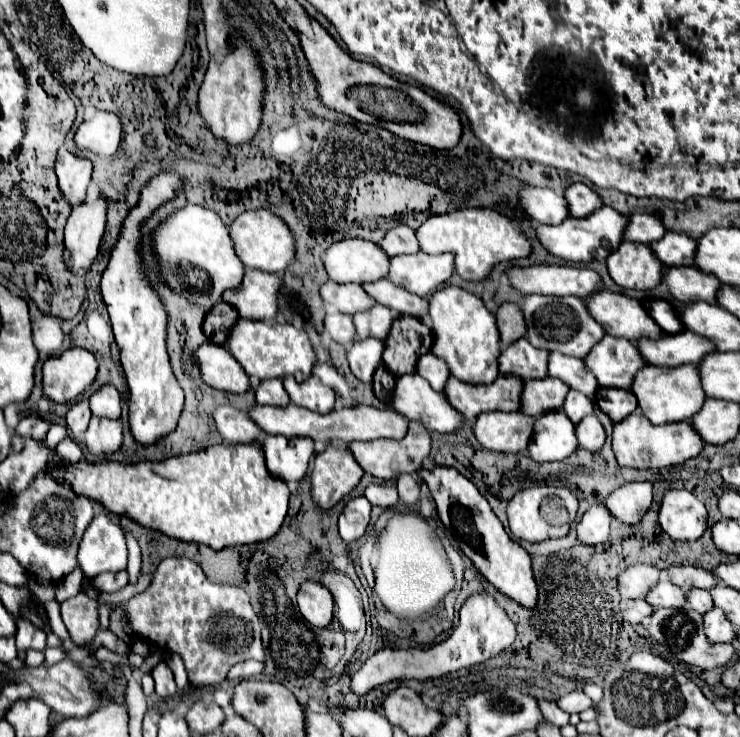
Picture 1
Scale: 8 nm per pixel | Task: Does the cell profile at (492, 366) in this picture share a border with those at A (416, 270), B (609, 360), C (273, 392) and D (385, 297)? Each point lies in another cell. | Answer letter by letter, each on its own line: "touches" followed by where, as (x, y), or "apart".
A: touches (437, 289)
B: apart
C: apart
D: touches (428, 309)

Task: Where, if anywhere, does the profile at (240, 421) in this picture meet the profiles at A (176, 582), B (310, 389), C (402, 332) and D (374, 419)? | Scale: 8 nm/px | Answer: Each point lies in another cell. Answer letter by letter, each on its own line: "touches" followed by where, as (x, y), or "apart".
A: apart
B: apart
C: apart
D: touches (256, 423)

